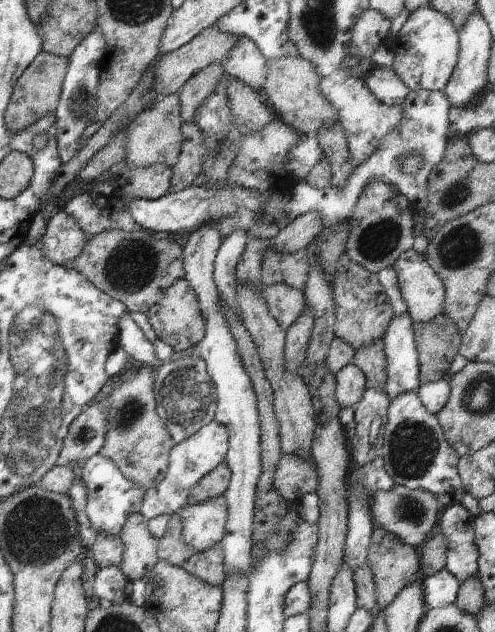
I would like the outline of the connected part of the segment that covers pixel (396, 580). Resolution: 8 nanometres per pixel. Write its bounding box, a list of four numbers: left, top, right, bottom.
[366,526,420,610]

